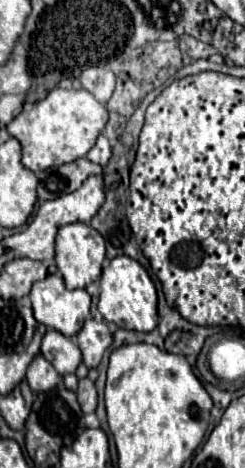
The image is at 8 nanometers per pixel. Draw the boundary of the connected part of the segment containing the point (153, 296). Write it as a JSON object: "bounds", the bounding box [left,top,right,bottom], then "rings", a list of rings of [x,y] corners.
{"bounds":[99,256,157,332],"rings":[[[117,256],[103,268],[99,278],[99,312],[107,322],[117,324],[119,328],[149,332],[157,328],[157,290],[147,270],[129,256]]]}

